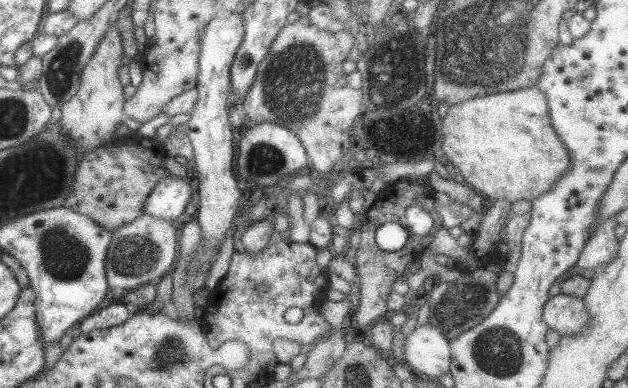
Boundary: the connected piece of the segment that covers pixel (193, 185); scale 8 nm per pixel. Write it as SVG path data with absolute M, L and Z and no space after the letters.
M168 174L152 191L146 201L144 211L146 215L165 219L165 221L179 221L185 217L192 197L198 194L198 181L195 177L180 178Z

